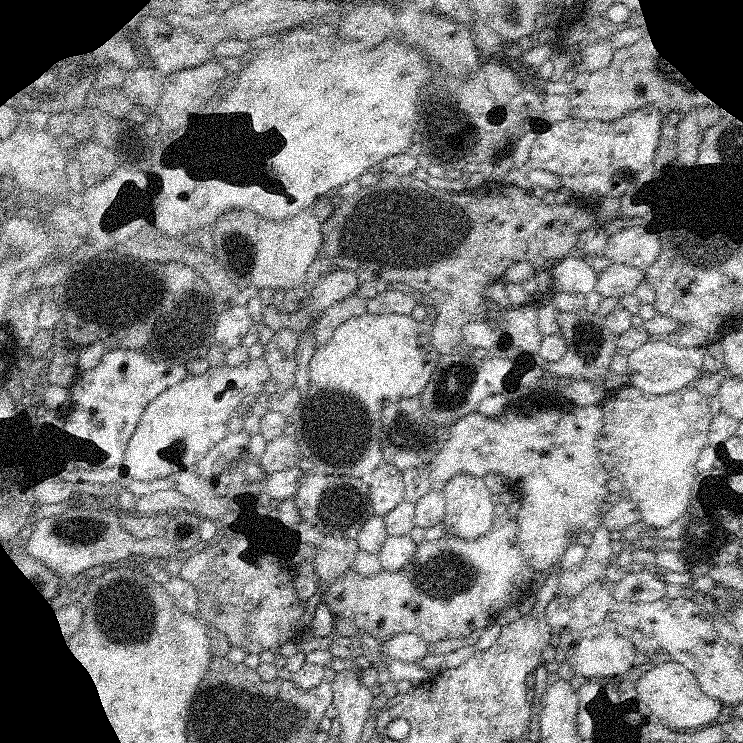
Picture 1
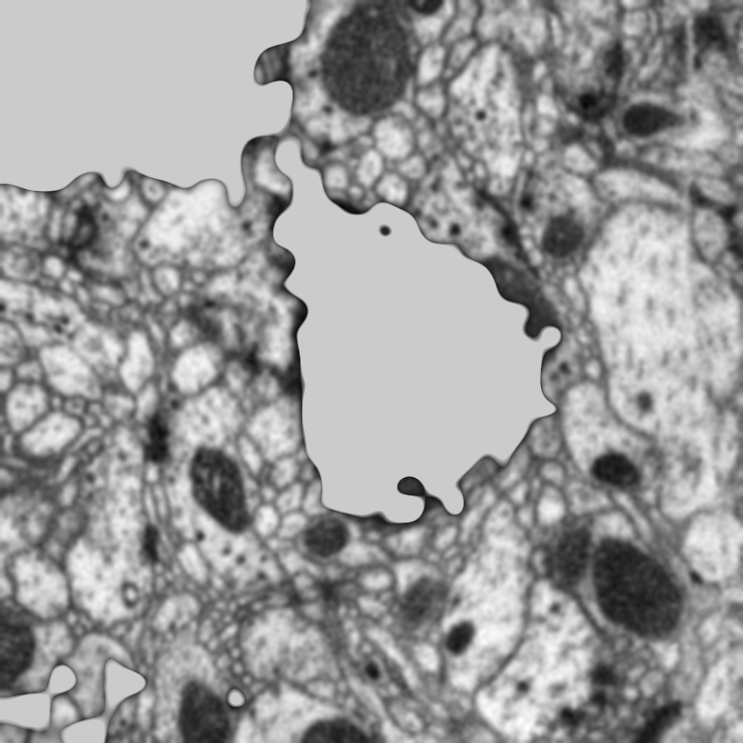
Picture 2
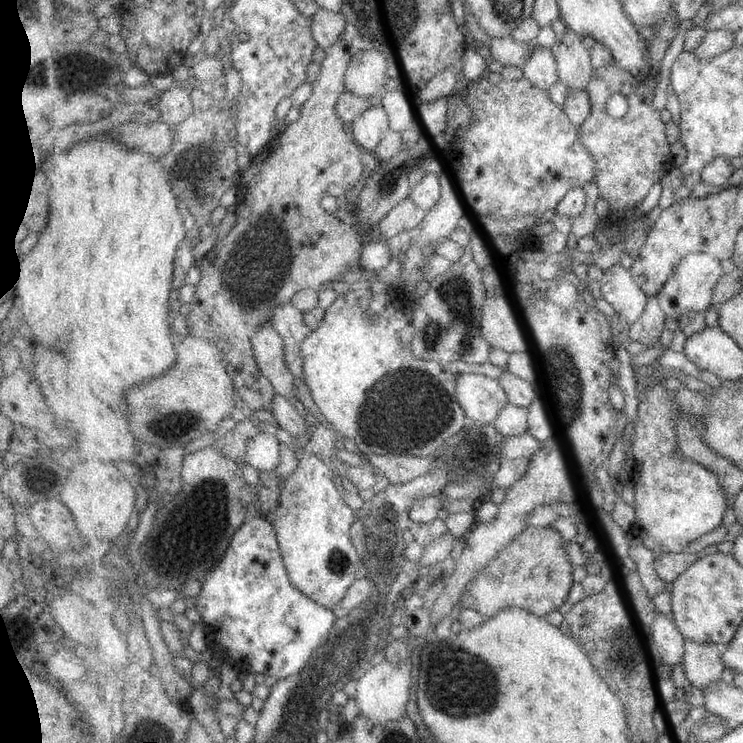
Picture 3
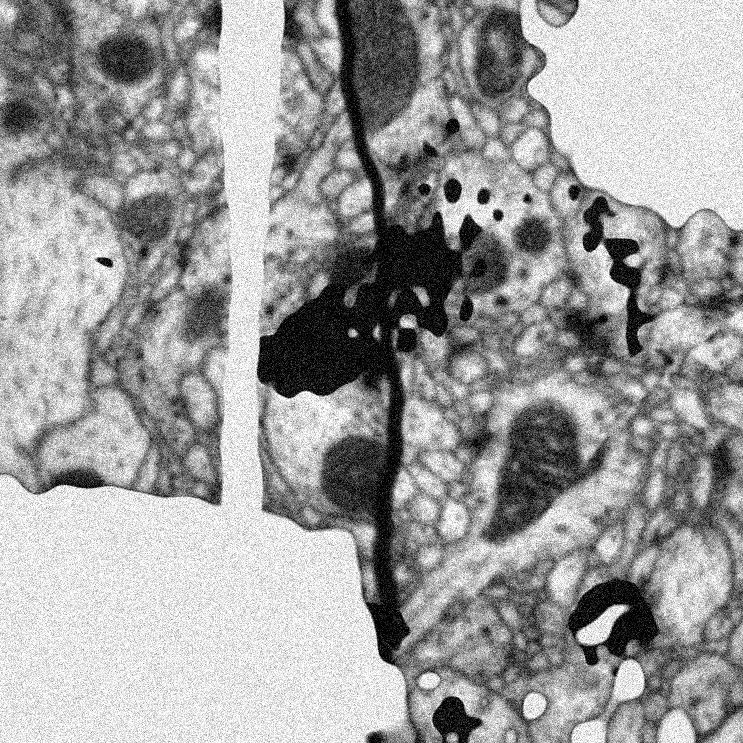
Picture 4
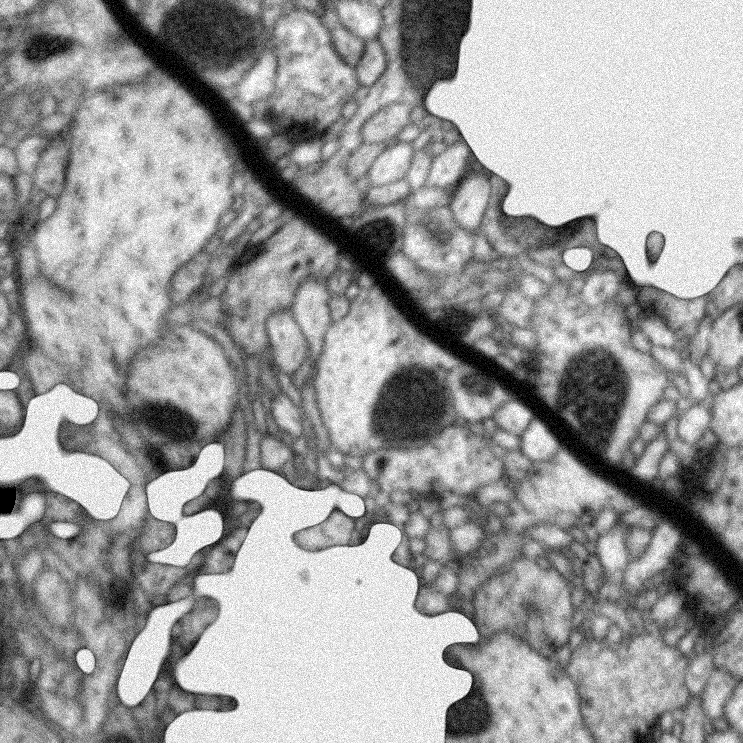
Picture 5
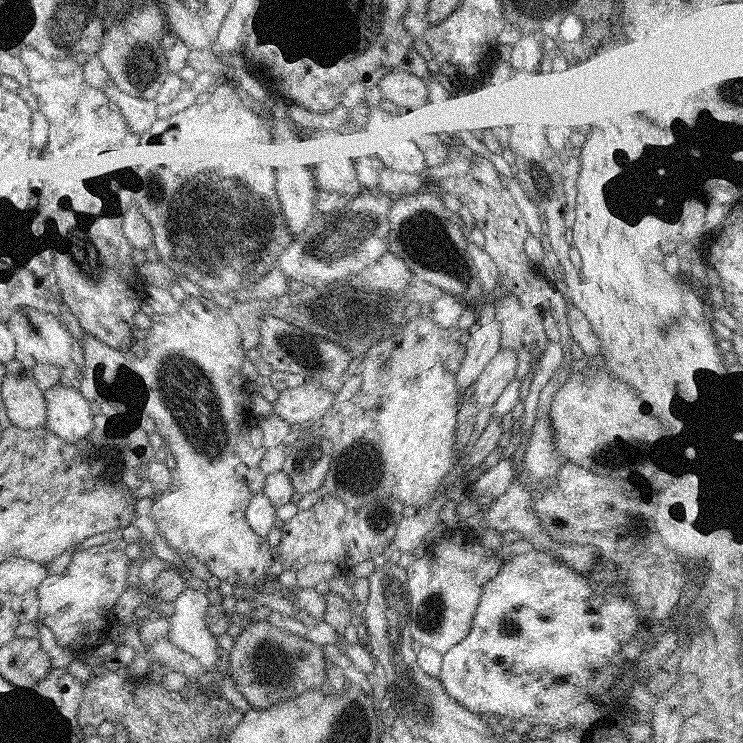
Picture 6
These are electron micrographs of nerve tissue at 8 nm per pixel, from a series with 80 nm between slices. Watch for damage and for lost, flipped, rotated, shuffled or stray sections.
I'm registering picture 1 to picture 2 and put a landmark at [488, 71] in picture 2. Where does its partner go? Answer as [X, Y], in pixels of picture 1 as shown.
[636, 123]

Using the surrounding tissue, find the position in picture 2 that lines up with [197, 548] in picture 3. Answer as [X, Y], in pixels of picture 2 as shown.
[620, 596]

